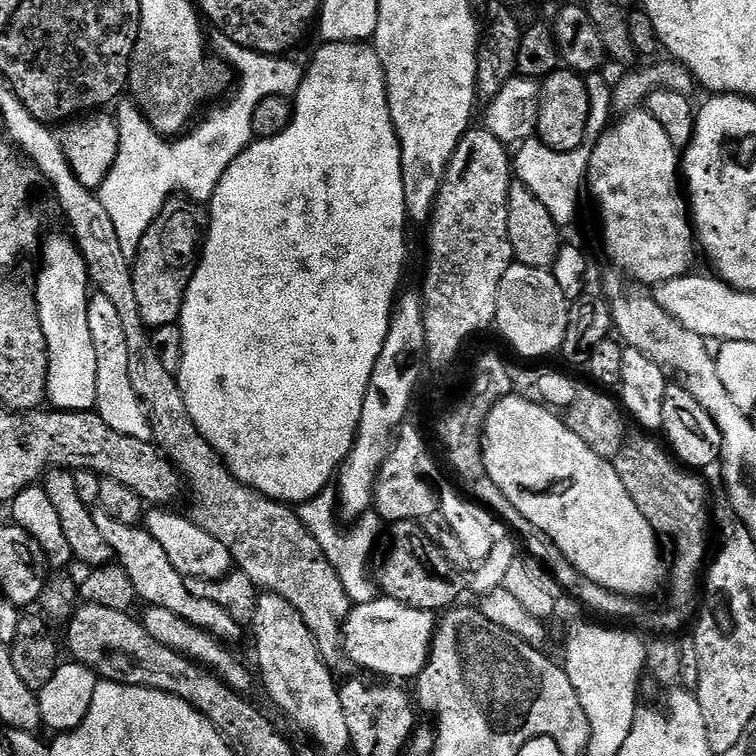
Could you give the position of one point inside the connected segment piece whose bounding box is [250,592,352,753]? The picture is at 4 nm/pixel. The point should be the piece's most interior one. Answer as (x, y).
(298, 680)

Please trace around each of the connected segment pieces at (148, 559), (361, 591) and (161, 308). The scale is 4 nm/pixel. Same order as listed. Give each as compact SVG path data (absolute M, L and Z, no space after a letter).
M102 510L93 511L92 517L94 526L98 526L102 538L106 538L110 545L115 563L122 565L126 574L130 574L130 582L134 582L137 597L141 601L145 600L145 605L171 610L173 614L178 614L178 618L186 618L186 622L206 630L222 642L240 640L246 636L245 625L222 610L222 606L206 602L206 598L198 598L195 594L190 594L190 590L186 590L186 578L178 574L178 570L174 570L170 558L166 558L166 550L162 550L158 538L150 535L147 527L118 522L118 518L110 518L110 514Z
M325 490L319 492L314 498L310 498L305 504L299 505L298 515L310 530L310 534L322 546L326 558L334 566L346 594L352 600L353 605L365 604L377 599L378 585L373 573L368 573L368 555L376 548L376 539L380 536L382 521L375 510L363 512L355 521L353 528L340 528L336 521L338 516L338 496L335 491Z
M168 200L166 206L162 206L158 218L154 218L150 230L146 230L136 251L136 258L131 261L138 310L142 314L142 322L150 330L156 330L163 324L175 325L182 314L186 290L196 273L202 241L208 230L209 213L200 208L203 207L195 200Z

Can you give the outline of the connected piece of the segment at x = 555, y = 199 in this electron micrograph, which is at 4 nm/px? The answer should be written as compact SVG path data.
M539 138L525 140L514 152L514 176L526 185L538 202L542 202L542 206L546 206L546 210L550 210L556 224L567 226L575 222L580 212L581 181L588 170L589 155L587 147L569 152L552 152Z

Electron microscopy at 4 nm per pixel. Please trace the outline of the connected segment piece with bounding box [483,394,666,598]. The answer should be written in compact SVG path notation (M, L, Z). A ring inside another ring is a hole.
M515 394L505 396L504 399L498 401L492 407L490 414L485 419L483 443L487 479L508 499L510 506L514 506L514 510L518 510L518 514L522 514L522 518L526 518L526 522L534 522L534 526L538 526L538 530L542 534L549 536L552 540L552 547L562 550L562 554L566 554L566 558L570 558L573 566L587 580L598 582L598 586L605 587L608 591L614 591L629 598L645 598L644 596L659 590L660 579L663 581L666 576L666 564L665 561L664 564L660 561L662 545L655 530L651 528L650 522L643 517L641 510L634 504L634 499L630 498L626 488L622 486L622 479L618 478L613 461L603 460L598 454L594 454L594 450L590 450L590 446L586 446L586 442L582 442L582 438L578 438L578 434L574 434L574 430L566 427L563 420L556 413L550 411L549 408L544 408L540 404L534 403L533 400L527 400L525 396Z

